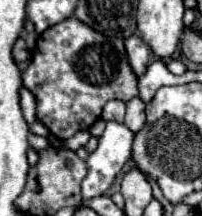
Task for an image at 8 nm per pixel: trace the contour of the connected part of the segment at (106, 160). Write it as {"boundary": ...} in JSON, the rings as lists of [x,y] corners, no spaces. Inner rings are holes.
{"boundary":[[[109,121],[99,137],[97,149],[87,159],[87,175],[81,183],[83,199],[105,195],[115,177],[131,157],[133,133],[123,125]]]}

